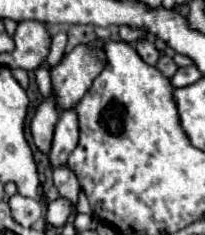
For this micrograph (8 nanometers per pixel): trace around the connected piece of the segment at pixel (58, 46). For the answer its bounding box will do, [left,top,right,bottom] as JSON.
[46,33,66,67]

